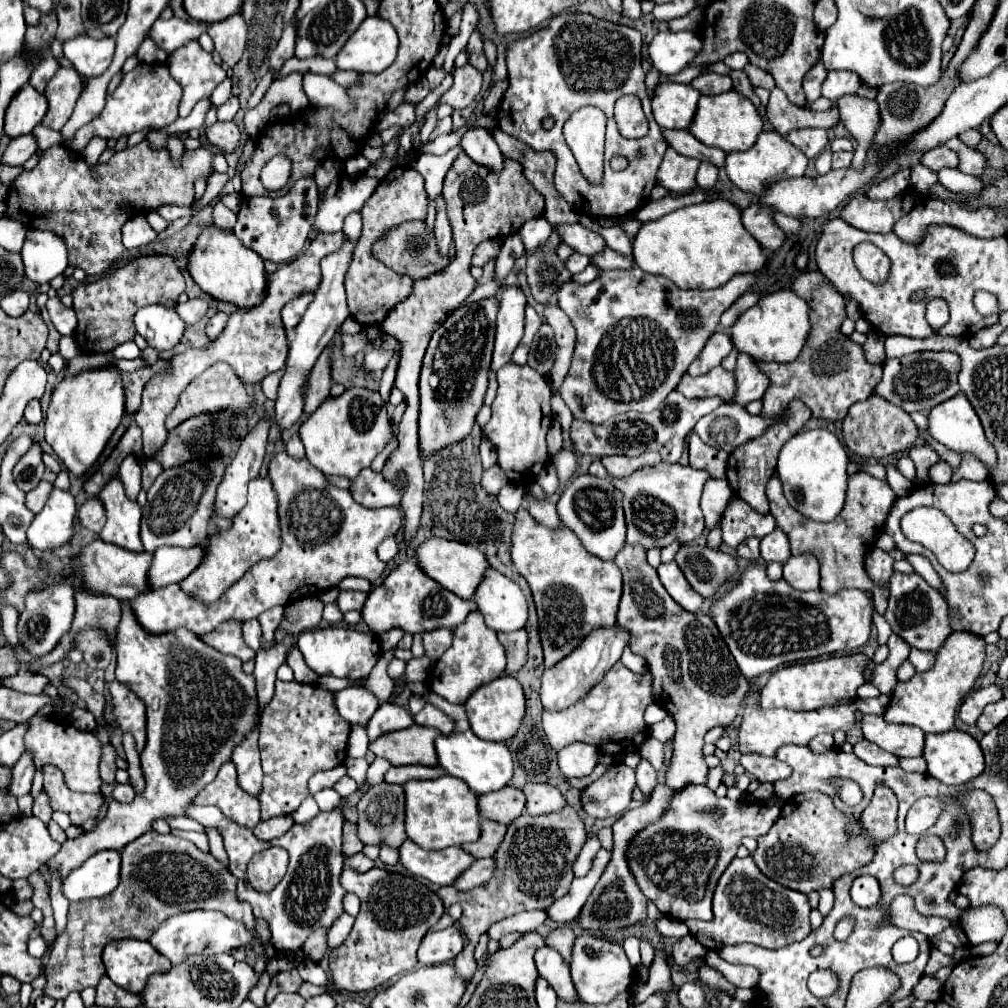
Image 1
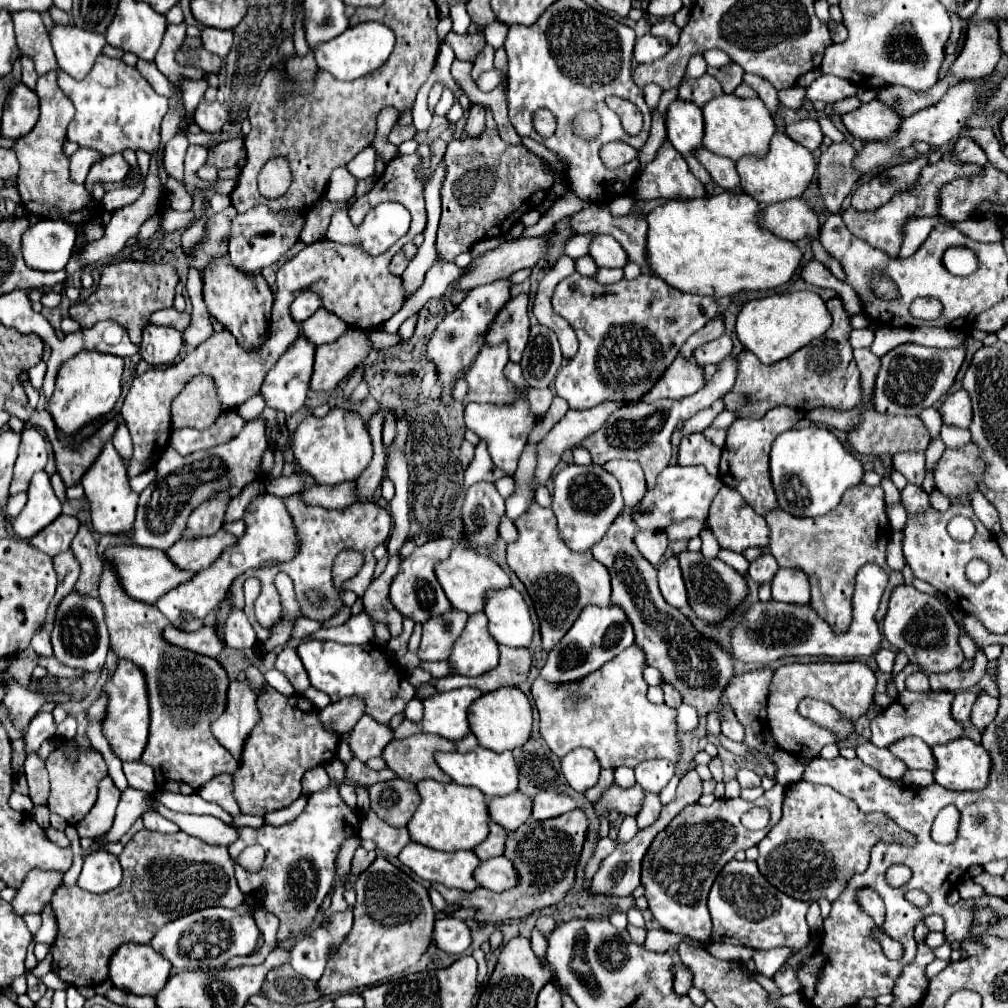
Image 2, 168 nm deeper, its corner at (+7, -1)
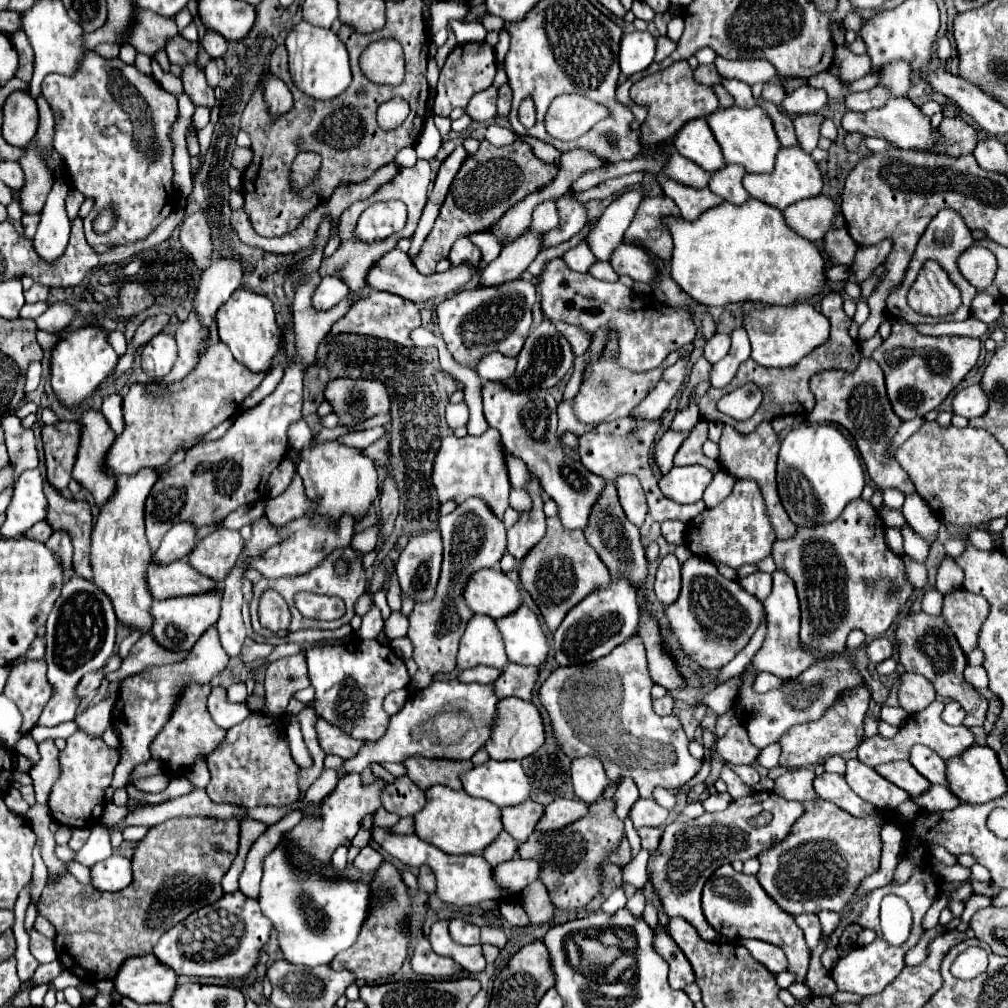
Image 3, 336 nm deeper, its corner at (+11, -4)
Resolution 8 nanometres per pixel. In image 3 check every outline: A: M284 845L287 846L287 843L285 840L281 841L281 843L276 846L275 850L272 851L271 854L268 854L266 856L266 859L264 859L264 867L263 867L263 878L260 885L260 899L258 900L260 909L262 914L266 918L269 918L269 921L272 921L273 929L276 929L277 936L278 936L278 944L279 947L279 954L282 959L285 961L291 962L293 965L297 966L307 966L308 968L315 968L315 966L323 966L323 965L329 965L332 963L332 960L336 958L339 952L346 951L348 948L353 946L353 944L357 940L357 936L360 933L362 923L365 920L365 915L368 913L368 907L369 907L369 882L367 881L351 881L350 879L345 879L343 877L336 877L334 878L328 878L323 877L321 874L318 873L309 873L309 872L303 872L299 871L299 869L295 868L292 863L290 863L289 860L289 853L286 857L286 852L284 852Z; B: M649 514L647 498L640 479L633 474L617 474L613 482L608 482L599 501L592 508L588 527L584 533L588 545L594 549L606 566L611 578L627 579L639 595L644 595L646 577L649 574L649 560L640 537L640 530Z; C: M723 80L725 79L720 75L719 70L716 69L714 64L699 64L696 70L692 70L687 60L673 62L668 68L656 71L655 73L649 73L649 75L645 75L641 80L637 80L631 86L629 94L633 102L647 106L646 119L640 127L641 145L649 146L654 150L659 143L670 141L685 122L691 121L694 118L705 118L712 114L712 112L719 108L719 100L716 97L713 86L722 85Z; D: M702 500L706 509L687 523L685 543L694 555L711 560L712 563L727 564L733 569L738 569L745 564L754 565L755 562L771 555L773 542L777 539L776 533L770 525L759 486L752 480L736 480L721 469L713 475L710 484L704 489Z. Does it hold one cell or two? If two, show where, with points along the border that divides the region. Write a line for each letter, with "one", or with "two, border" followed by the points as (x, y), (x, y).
A: one
B: two, border (613, 480), (621, 508), (625, 515), (638, 527)
C: two, border (693, 70), (693, 77), (699, 83), (712, 87)
D: two, border (737, 480), (722, 501), (713, 507), (706, 508)

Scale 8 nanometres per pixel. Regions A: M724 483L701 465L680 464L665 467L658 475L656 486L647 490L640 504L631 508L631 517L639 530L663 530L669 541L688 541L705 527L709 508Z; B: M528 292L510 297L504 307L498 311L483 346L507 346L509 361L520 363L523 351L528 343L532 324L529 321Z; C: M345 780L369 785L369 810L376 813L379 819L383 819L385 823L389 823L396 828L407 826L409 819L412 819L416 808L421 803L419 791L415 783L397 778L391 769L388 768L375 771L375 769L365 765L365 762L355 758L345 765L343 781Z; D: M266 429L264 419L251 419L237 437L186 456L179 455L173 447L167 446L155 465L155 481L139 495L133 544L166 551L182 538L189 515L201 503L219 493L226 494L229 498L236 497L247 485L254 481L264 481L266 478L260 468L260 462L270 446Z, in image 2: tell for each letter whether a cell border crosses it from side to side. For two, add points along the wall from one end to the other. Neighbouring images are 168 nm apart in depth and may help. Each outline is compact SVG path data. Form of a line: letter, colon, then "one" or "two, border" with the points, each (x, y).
A: two, border (704, 522), (697, 518), (684, 518), (670, 522), (662, 529)
B: one
C: two, border (396, 778), (378, 781), (369, 786)
D: one

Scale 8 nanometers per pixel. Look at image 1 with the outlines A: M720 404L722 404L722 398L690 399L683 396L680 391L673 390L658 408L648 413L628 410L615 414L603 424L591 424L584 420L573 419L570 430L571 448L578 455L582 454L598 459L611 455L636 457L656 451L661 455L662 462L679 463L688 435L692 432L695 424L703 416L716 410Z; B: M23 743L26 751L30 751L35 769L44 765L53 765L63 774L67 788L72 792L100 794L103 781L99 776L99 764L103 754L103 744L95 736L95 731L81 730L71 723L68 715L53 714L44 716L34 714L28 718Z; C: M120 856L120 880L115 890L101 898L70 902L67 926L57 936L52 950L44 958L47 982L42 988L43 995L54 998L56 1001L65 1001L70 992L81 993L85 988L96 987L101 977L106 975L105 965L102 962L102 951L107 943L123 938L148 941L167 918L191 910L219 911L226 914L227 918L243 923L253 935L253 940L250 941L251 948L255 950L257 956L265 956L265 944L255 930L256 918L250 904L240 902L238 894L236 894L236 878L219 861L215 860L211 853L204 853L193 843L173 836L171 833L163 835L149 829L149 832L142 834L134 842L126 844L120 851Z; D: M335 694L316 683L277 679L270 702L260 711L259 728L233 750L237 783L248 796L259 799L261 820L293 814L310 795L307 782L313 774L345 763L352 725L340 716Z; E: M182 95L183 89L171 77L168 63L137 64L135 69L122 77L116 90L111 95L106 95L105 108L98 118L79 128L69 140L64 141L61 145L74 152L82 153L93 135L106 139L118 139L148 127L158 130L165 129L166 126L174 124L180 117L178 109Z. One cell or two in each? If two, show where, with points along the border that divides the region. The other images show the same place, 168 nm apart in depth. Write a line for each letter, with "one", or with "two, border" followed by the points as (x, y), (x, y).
A: one
B: one
C: one
D: two, border (259, 728), (257, 745), (263, 775), (259, 798)
E: one

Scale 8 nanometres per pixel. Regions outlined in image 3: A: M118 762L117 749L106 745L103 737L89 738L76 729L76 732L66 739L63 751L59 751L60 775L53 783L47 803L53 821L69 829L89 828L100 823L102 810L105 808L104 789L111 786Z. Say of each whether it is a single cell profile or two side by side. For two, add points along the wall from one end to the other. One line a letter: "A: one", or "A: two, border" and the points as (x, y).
A: one

